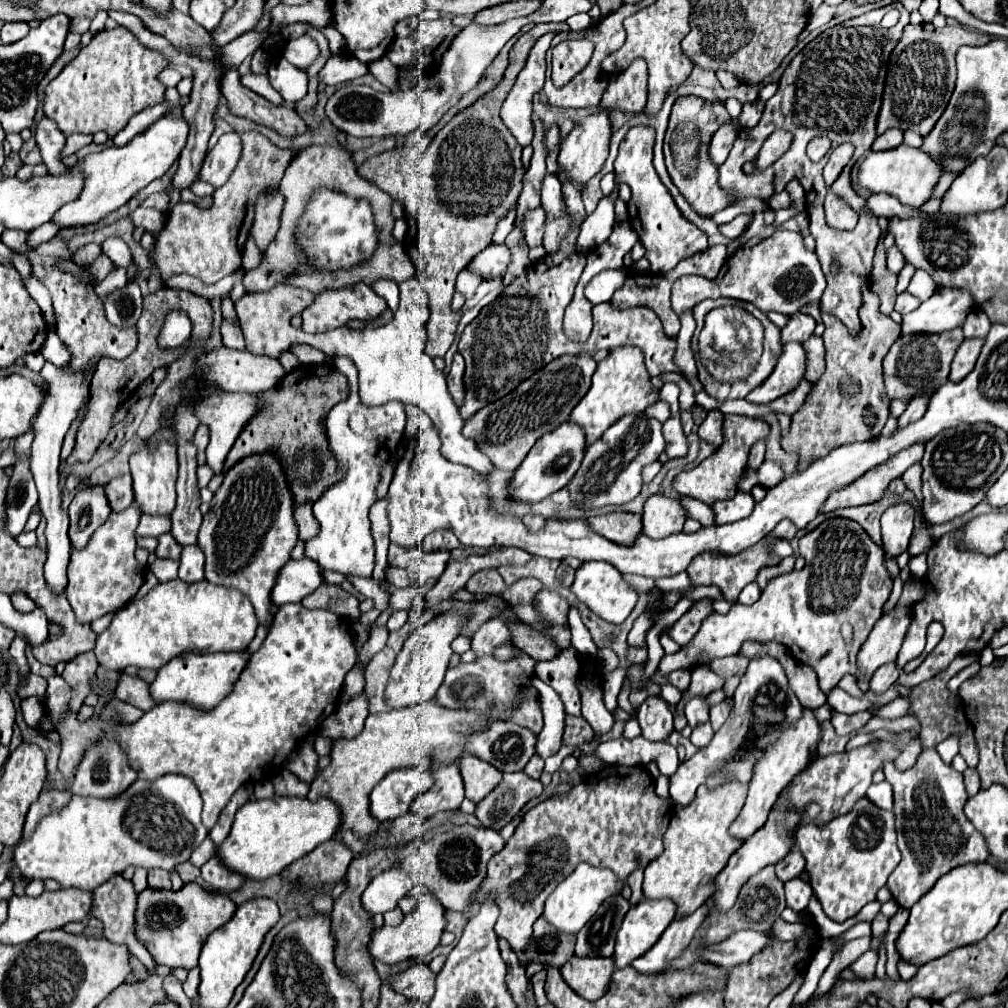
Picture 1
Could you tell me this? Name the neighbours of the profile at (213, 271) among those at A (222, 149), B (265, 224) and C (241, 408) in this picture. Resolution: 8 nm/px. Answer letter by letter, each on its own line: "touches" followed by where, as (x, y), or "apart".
A: touches (236, 166)
B: touches (255, 207)
C: apart

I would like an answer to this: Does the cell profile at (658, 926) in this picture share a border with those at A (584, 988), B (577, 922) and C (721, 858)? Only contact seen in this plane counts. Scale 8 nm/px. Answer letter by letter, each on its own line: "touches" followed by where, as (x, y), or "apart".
A: touches (613, 962)
B: apart
C: touches (665, 898)

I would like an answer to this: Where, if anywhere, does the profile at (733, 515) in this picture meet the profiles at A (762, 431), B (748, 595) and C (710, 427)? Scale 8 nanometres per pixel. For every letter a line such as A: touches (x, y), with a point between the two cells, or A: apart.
A: touches (725, 499)
B: apart
C: apart

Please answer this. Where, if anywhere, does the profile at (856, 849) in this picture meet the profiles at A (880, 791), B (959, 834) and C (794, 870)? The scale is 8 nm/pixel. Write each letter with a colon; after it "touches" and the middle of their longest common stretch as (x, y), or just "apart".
A: touches (876, 804)
B: touches (897, 846)
C: touches (801, 854)

